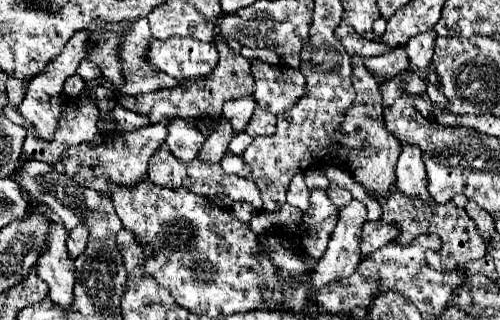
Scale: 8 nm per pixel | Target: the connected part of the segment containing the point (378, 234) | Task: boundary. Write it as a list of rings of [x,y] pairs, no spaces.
[[[366,222],[362,228],[362,242],[360,242],[360,254],[362,258],[370,256],[374,250],[382,248],[384,244],[392,242],[398,234],[398,228],[394,224],[384,222]]]

